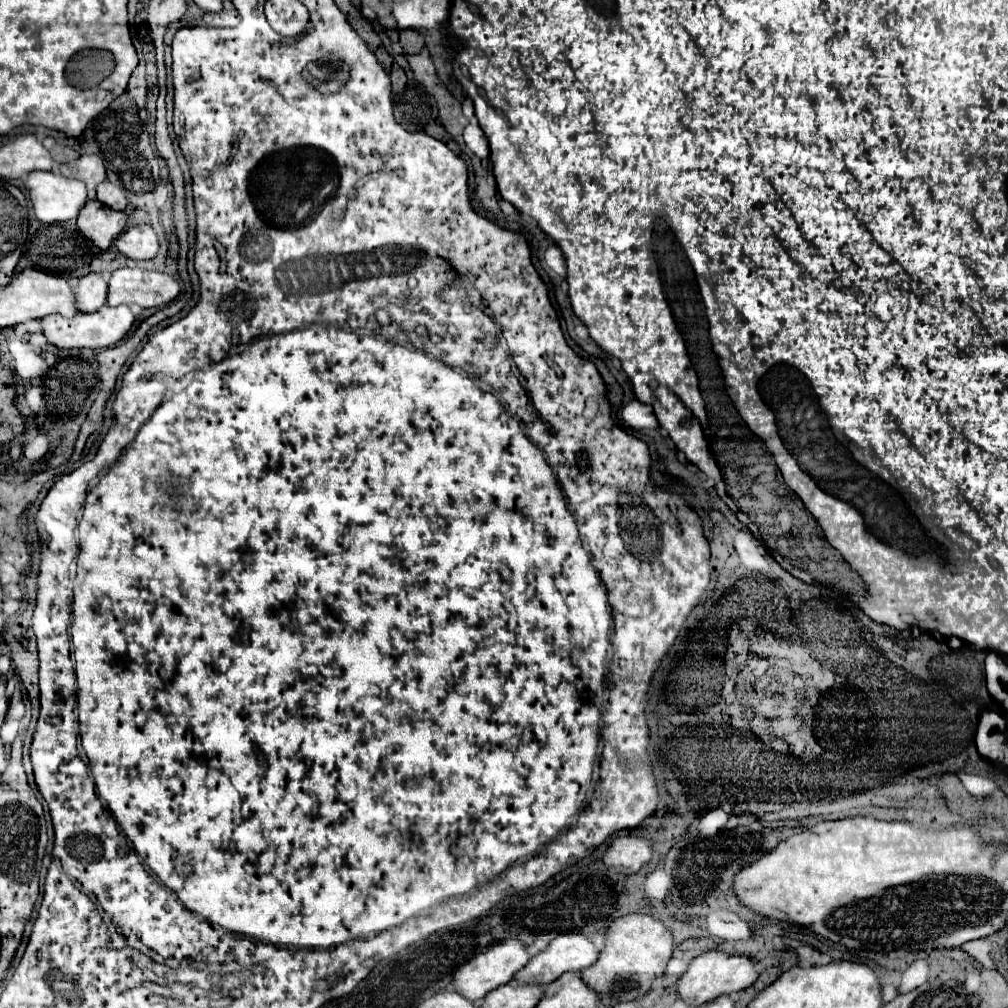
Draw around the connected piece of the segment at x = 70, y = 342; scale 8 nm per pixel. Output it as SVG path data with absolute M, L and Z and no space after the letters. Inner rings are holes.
M105 305L97 313L77 313L71 319L61 317L61 315L43 317L41 327L43 327L47 341L59 349L81 349L81 347L105 349L105 347L117 345L131 331L133 323L135 323L135 313L131 311L131 307L127 307L127 305L119 305L119 307Z

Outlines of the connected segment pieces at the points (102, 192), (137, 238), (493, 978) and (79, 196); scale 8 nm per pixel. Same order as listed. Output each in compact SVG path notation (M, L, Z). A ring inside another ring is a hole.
M103 181L97 185L97 199L117 211L125 211L127 207L127 197L125 197L123 187L113 185L111 181Z
M137 225L127 229L115 239L117 249L135 261L149 261L159 253L159 241L157 233L151 225Z
M509 939L497 945L491 945L489 949L481 951L477 957L473 957L471 961L467 961L457 973L455 973L455 989L459 989L459 993L465 993L467 999L471 1001L479 1001L483 999L487 993L491 993L493 989L509 983L517 971L521 971L531 959L531 953L527 951L527 945L519 939Z
M29 173L25 187L33 201L33 211L43 223L63 223L77 219L89 201L83 181L67 179L61 173Z

